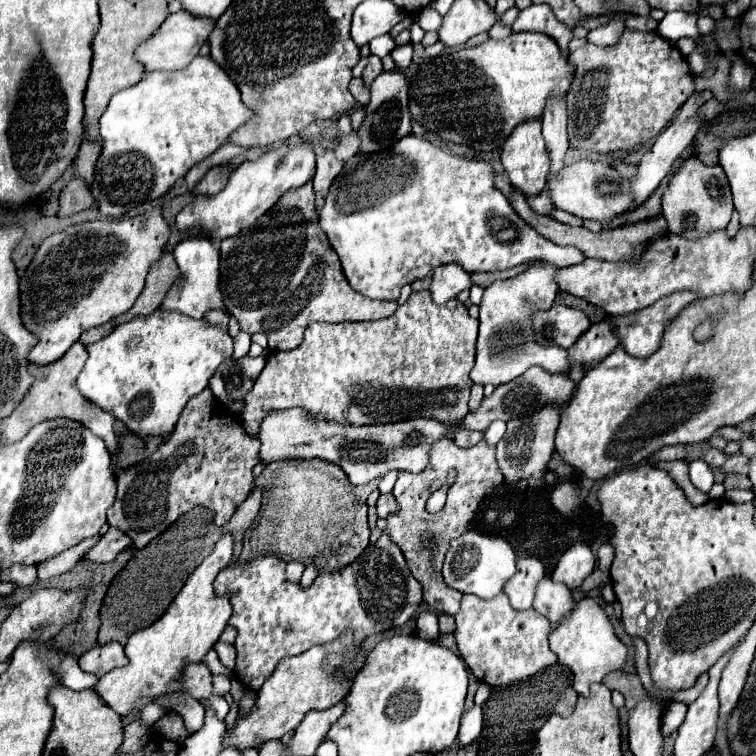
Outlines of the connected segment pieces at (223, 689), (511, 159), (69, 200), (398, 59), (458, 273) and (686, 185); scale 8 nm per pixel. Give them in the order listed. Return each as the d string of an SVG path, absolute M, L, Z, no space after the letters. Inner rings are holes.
M215 676L215 678L213 678L213 692L215 692L217 696L229 694L229 688L231 688L231 684L229 684L229 678L227 678L227 676Z
M529 120L519 124L513 134L503 144L501 152L503 168L509 176L509 182L515 190L525 192L525 196L537 196L547 186L547 174L549 174L549 152L545 148L545 140L541 136L541 120Z
M75 178L75 180L71 180L71 182L65 186L59 204L61 204L59 214L61 214L61 216L71 216L71 214L75 214L75 212L81 212L81 210L85 210L85 208L91 208L91 206L95 204L95 200L93 200L93 196L91 196L89 184L83 182L81 178Z
M403 44L403 46L397 46L393 52L391 52L395 64L399 70L405 70L409 64L411 64L411 58L413 58L413 44Z
M447 264L435 270L431 282L431 296L437 304L445 304L457 298L459 292L469 290L473 286L471 274L463 270L459 264Z
M695 156L685 160L681 170L671 178L663 194L663 216L669 222L669 232L687 236L687 240L699 240L707 232L725 230L733 214L733 196L725 172L721 166L707 166Z

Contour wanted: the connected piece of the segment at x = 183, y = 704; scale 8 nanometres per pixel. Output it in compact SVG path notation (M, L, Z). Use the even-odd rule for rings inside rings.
M187 696L187 700L177 700L175 708L179 710L179 714L185 720L185 726L189 728L189 732L197 732L203 726L203 706L199 704L199 700Z

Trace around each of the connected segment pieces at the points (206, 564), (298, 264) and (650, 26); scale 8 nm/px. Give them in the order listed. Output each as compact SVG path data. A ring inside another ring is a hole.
M223 534L213 554L207 556L201 562L201 566L189 576L183 590L175 596L167 612L155 624L135 632L129 638L125 646L129 664L123 668L115 668L99 678L99 684L95 684L93 690L107 706L115 708L117 714L127 716L139 712L139 708L151 704L159 696L171 696L171 692L187 696L187 690L181 684L181 674L185 666L199 664L203 660L203 656L219 640L231 616L229 596L215 596L213 592L213 580L223 568L229 566L231 556L233 556L231 534Z
M311 182L291 190L271 208L253 228L237 236L221 240L221 294L231 316L239 320L243 332L267 332L269 350L291 350L301 344L309 322L351 322L351 320L381 320L395 314L397 302L371 300L355 292L343 276L339 258L331 248L325 232L319 226L319 214L313 204Z
M645 16L645 18L629 18L629 28L633 28L633 30L653 32L657 26L659 26L659 22L653 20L651 16Z

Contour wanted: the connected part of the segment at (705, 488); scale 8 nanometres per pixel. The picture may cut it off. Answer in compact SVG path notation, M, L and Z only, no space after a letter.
M693 460L691 462L691 470L689 470L691 482L701 490L701 492L709 492L713 486L713 470L709 464L705 464L703 460Z

